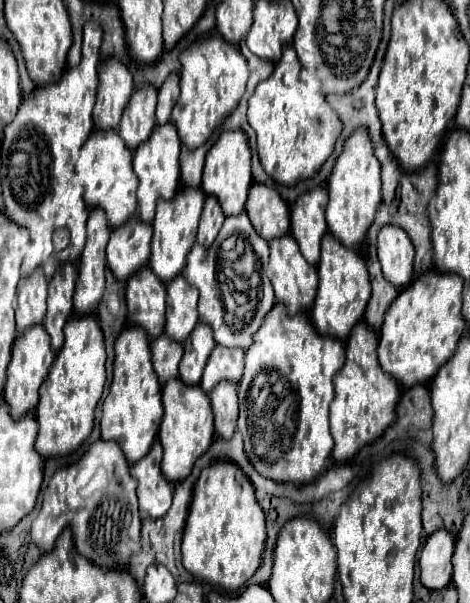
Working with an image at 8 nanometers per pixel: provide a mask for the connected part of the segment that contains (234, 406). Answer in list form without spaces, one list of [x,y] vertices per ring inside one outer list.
[[[222,381],[214,387],[210,393],[212,409],[214,409],[214,425],[216,435],[222,439],[228,439],[236,431],[236,419],[238,419],[238,391],[236,385],[230,381]]]

